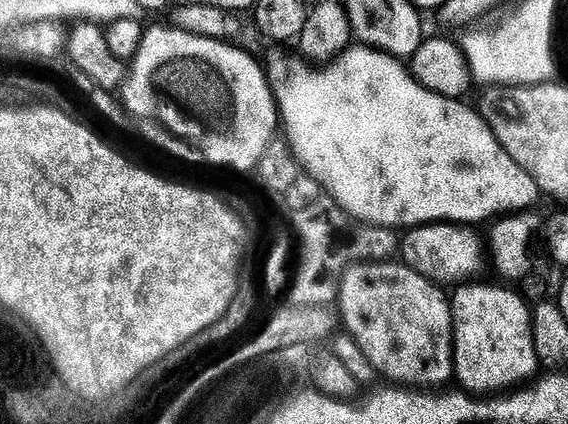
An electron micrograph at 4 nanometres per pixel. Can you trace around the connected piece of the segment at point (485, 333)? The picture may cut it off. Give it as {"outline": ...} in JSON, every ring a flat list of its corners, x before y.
{"outline":[[464,283,451,294,452,306,452,360,454,377,473,395,496,395,519,386,527,377,537,376,536,348,532,334,532,309,512,289,499,289,496,285]]}

